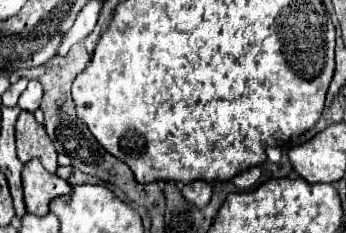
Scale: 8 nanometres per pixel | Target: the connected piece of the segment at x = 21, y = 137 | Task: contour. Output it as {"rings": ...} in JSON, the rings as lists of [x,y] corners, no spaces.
{"rings":[[[22,110],[16,122],[16,152],[22,162],[38,158],[48,172],[56,172],[56,150],[42,124],[34,120],[32,112]]]}

